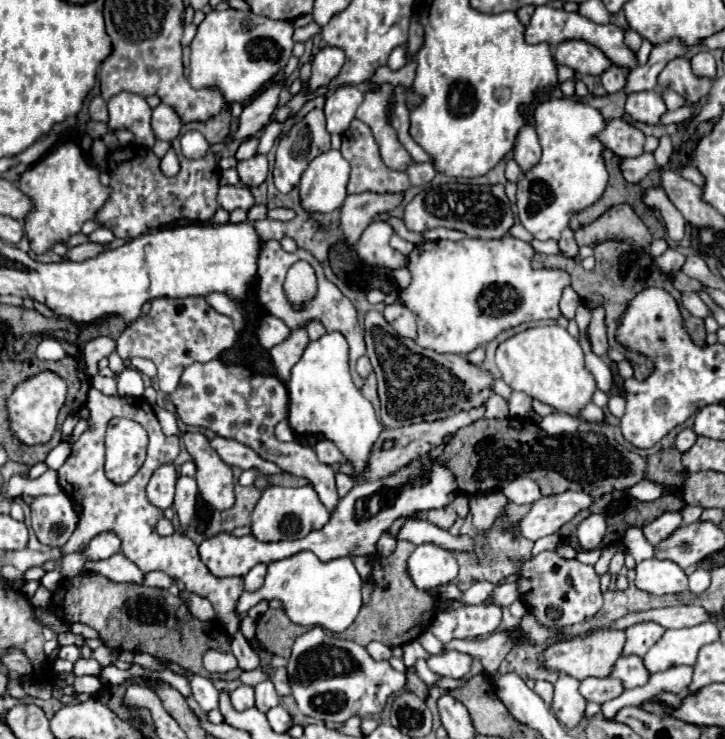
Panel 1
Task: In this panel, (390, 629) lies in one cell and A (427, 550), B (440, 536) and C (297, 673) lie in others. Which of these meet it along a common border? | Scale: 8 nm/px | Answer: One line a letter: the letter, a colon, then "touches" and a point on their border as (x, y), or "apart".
A: touches (410, 574)
B: touches (408, 541)
C: touches (350, 640)

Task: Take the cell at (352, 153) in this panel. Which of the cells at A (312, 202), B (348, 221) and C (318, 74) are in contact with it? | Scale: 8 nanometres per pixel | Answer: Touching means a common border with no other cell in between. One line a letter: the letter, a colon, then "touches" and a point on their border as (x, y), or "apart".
A: touches (350, 170)
B: touches (376, 192)
C: apart

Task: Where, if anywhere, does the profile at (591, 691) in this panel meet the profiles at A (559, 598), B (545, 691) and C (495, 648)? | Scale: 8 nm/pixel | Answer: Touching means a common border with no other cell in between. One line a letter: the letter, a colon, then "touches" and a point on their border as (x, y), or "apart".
A: apart
B: apart
C: apart

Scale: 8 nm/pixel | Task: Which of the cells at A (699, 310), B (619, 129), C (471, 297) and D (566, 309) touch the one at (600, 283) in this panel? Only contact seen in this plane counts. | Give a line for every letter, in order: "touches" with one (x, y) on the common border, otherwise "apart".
A: touches (688, 310)
B: apart
C: touches (551, 268)
D: touches (576, 293)

